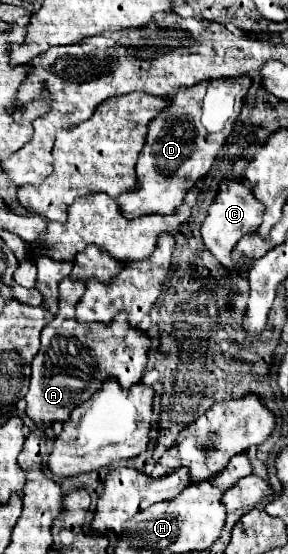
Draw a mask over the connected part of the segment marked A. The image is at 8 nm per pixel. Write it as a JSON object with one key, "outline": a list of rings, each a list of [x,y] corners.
{"outline":[[[89,244],[83,252],[79,252],[73,260],[73,272],[59,284],[59,312],[41,332],[41,348],[37,358],[33,358],[31,386],[25,396],[27,400],[27,416],[37,424],[47,422],[65,422],[73,408],[89,398],[95,390],[99,390],[99,374],[105,378],[117,378],[123,388],[131,388],[137,384],[145,372],[149,362],[147,354],[151,348],[151,338],[139,328],[131,328],[127,314],[117,314],[109,324],[103,322],[77,322],[75,306],[85,294],[85,286],[89,278],[97,278],[101,282],[111,282],[119,272],[121,264],[107,250]]]}

